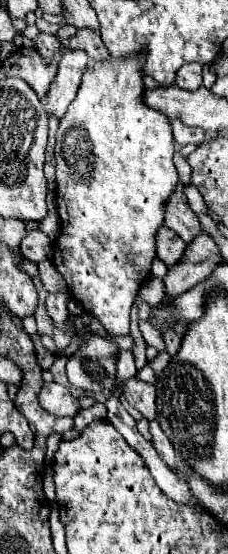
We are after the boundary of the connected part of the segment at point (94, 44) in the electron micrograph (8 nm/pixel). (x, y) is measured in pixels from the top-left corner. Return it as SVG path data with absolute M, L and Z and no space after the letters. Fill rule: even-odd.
M79 29L73 37L69 37L69 39L59 39L65 47L83 49L83 51L85 51L91 59L95 59L95 61L103 61L103 59L109 57L107 47L103 45L99 33L95 33L95 31L91 31L91 29Z

